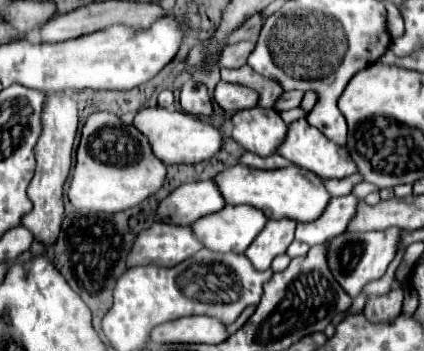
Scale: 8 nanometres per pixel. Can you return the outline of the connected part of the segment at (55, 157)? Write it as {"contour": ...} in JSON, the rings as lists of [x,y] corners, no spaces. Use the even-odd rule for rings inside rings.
{"contour":[[[55,93],[47,97],[45,109],[43,109],[43,133],[39,137],[39,143],[35,147],[37,155],[37,169],[35,177],[29,183],[29,199],[33,203],[31,213],[23,215],[21,227],[29,229],[33,239],[43,243],[45,247],[55,245],[63,221],[63,185],[69,177],[71,169],[71,153],[73,153],[73,141],[77,133],[77,103],[67,93]]]}

